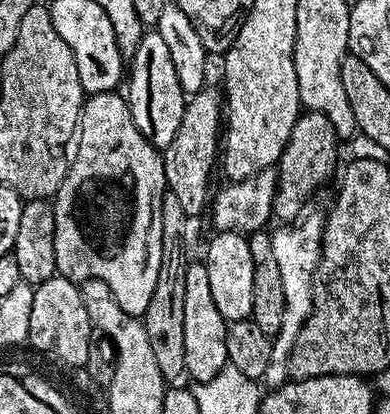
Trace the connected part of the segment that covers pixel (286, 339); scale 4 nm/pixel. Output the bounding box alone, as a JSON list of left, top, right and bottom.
[262,212,325,388]

